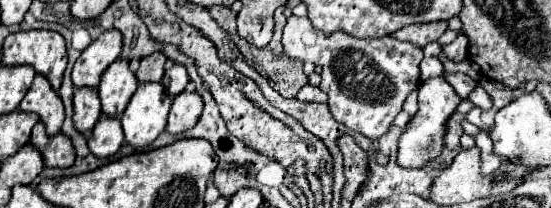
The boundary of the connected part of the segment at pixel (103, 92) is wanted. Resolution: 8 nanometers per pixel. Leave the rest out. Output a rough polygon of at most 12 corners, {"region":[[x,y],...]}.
{"region":[[115,61],[99,85],[105,117],[121,119],[137,89],[127,61]]}

